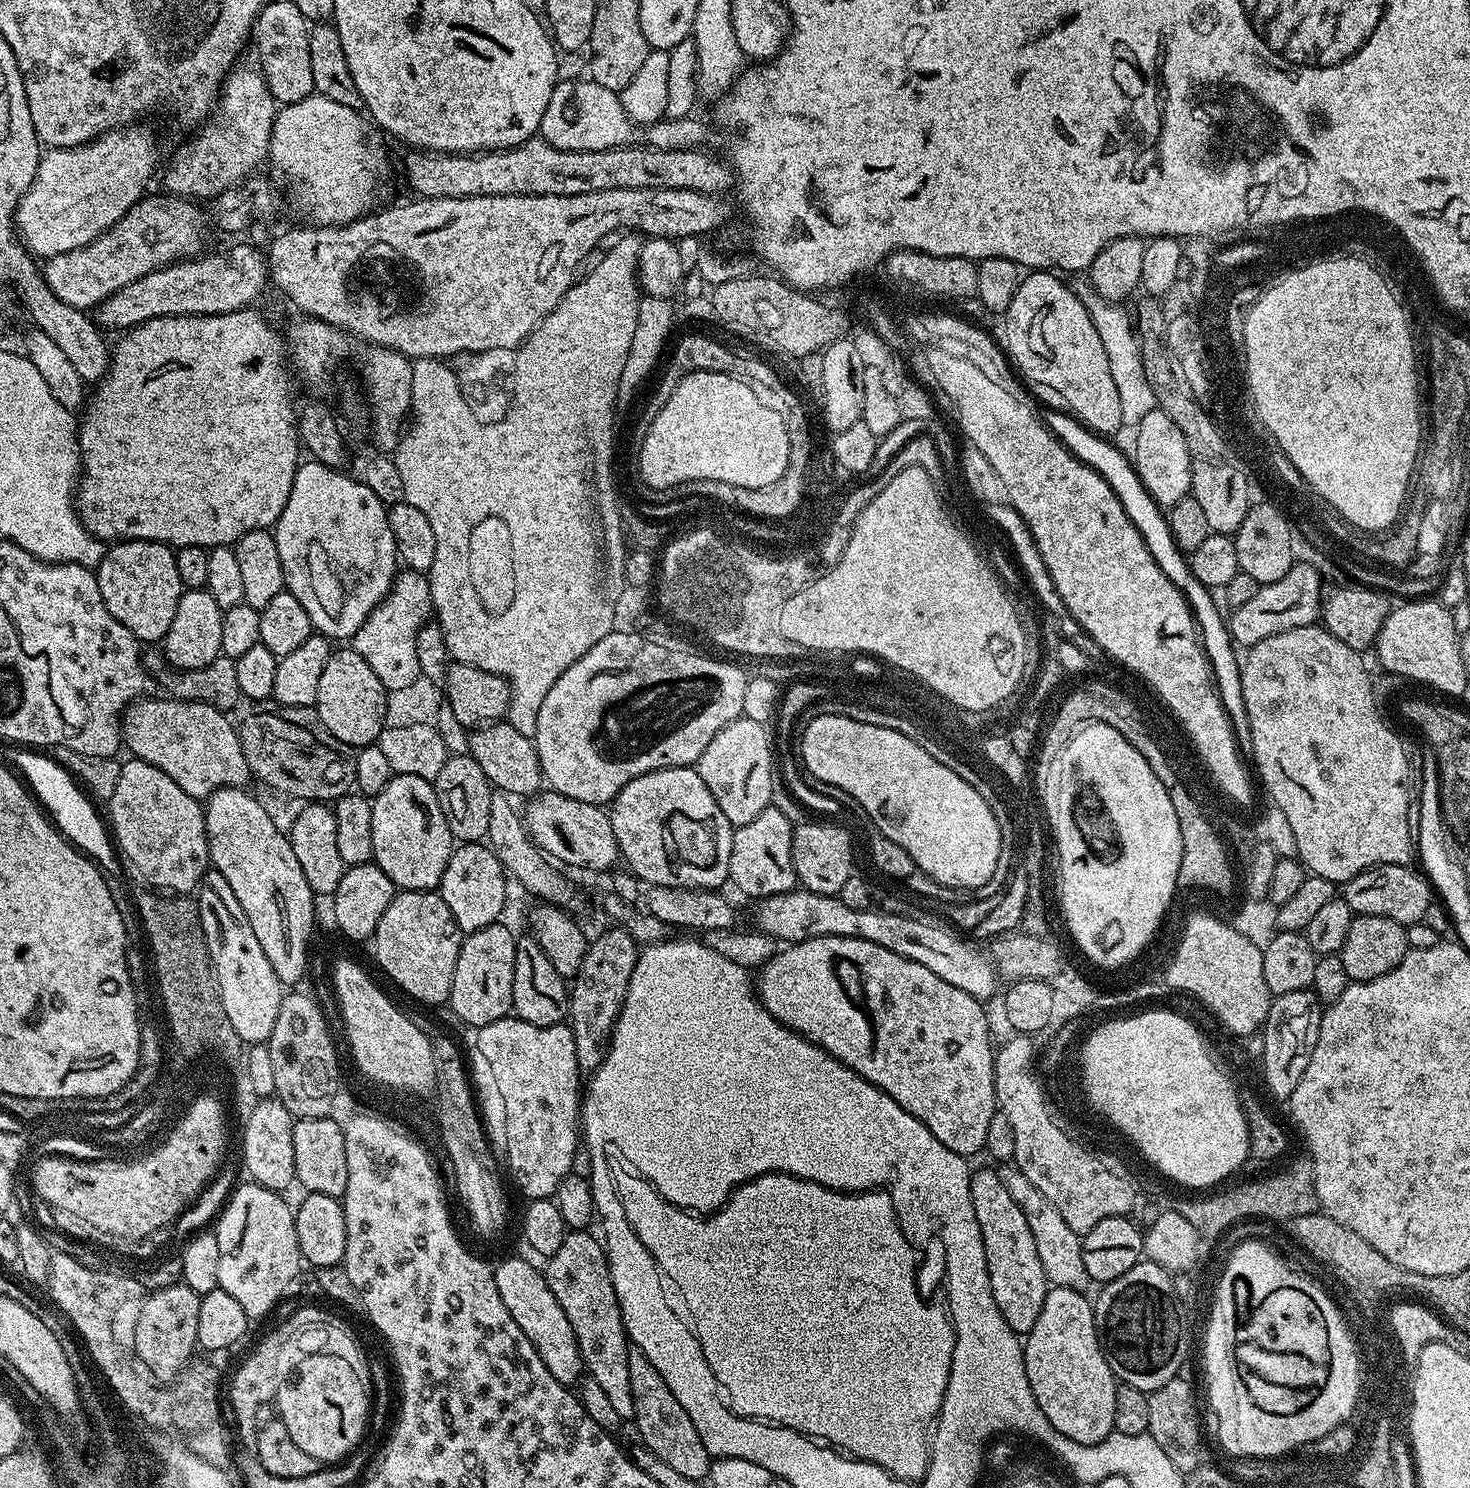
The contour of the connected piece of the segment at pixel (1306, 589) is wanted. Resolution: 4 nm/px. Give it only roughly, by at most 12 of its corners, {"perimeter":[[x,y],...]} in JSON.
{"perimeter":[[1315,563],[1261,584],[1226,623],[1245,649],[1316,624],[1326,595]]}

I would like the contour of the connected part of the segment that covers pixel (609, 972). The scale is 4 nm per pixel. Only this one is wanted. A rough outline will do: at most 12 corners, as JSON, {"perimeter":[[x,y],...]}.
{"perimeter":[[620,926],[591,939],[570,986],[584,1074],[604,1061],[638,955]]}

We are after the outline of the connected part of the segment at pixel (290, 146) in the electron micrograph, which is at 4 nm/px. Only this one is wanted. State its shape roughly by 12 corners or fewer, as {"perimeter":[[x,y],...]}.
{"perimeter":[[355,108],[277,111],[268,160],[318,228],[369,215],[388,156]]}

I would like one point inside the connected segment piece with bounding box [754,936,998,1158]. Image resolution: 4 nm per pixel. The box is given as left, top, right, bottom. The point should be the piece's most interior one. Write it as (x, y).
(926, 1043)

